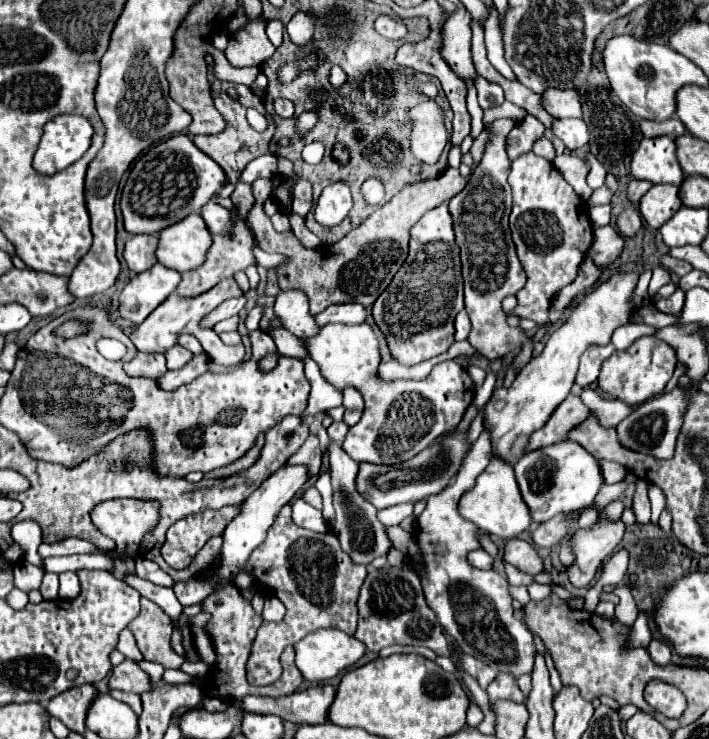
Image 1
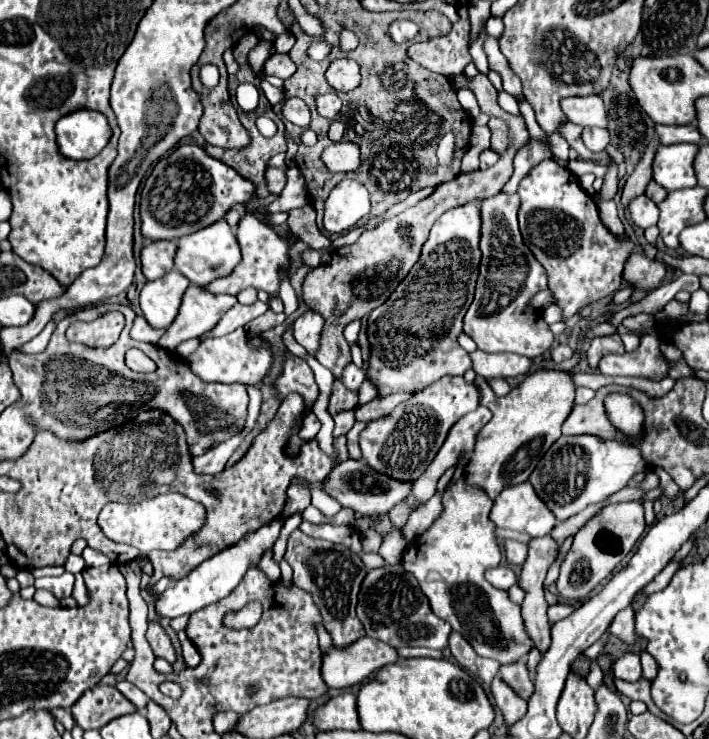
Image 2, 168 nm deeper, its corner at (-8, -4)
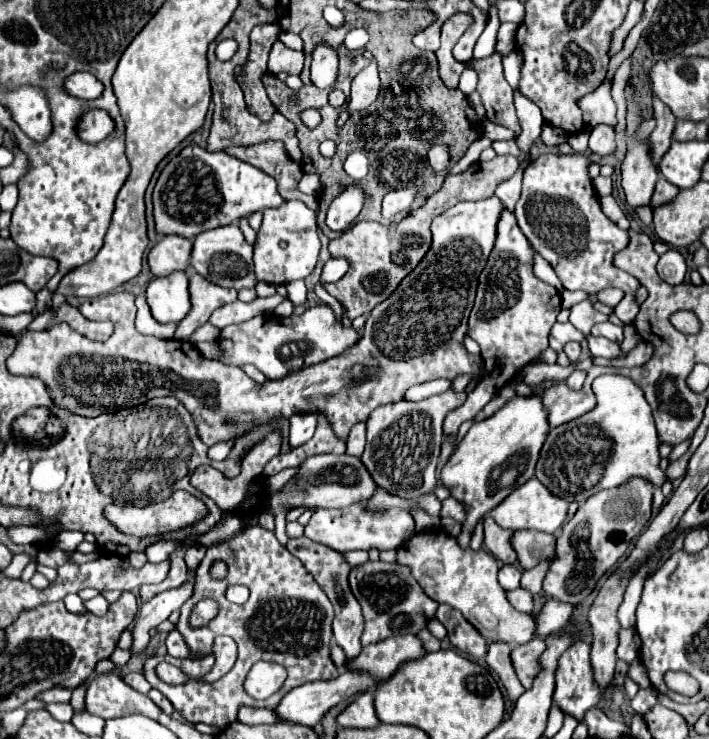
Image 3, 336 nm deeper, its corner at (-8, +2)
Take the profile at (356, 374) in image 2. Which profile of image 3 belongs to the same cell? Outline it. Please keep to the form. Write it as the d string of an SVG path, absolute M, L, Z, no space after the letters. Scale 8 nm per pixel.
M318 282L315 285L315 293L324 303L328 304L333 309L336 320L341 322L343 313L343 307L341 303L328 294L321 282Z

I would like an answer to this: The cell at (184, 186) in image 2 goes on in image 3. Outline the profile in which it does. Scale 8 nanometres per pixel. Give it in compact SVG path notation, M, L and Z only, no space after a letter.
M198 145L184 147L162 169L154 193L154 223L158 235L196 237L200 231L236 223L240 217L270 207L280 207L282 197L276 191L276 181L260 169L230 157L224 151L206 151Z

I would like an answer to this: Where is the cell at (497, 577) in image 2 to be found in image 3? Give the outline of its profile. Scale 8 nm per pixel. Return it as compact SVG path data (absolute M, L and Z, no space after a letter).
M502 565L500 571L498 571L498 583L506 591L520 587L520 571L518 571L518 567L514 567L514 565Z

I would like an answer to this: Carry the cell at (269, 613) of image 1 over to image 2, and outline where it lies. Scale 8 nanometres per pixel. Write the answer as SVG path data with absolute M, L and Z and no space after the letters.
M362 637L346 649L332 649L326 653L322 657L322 677L328 687L354 687L384 665L396 663L398 657L398 651L390 645Z

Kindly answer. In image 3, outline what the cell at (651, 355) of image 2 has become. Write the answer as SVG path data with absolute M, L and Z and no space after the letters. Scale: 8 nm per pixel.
M588 335L588 347L594 357L604 357L604 359L624 359L626 357L626 353L620 349L618 343L612 343L604 337Z

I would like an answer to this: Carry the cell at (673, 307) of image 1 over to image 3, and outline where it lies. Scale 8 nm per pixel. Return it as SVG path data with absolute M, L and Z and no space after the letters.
M674 251L674 257L662 257L658 261L658 275L670 283L670 285L680 285L686 275L686 259Z

